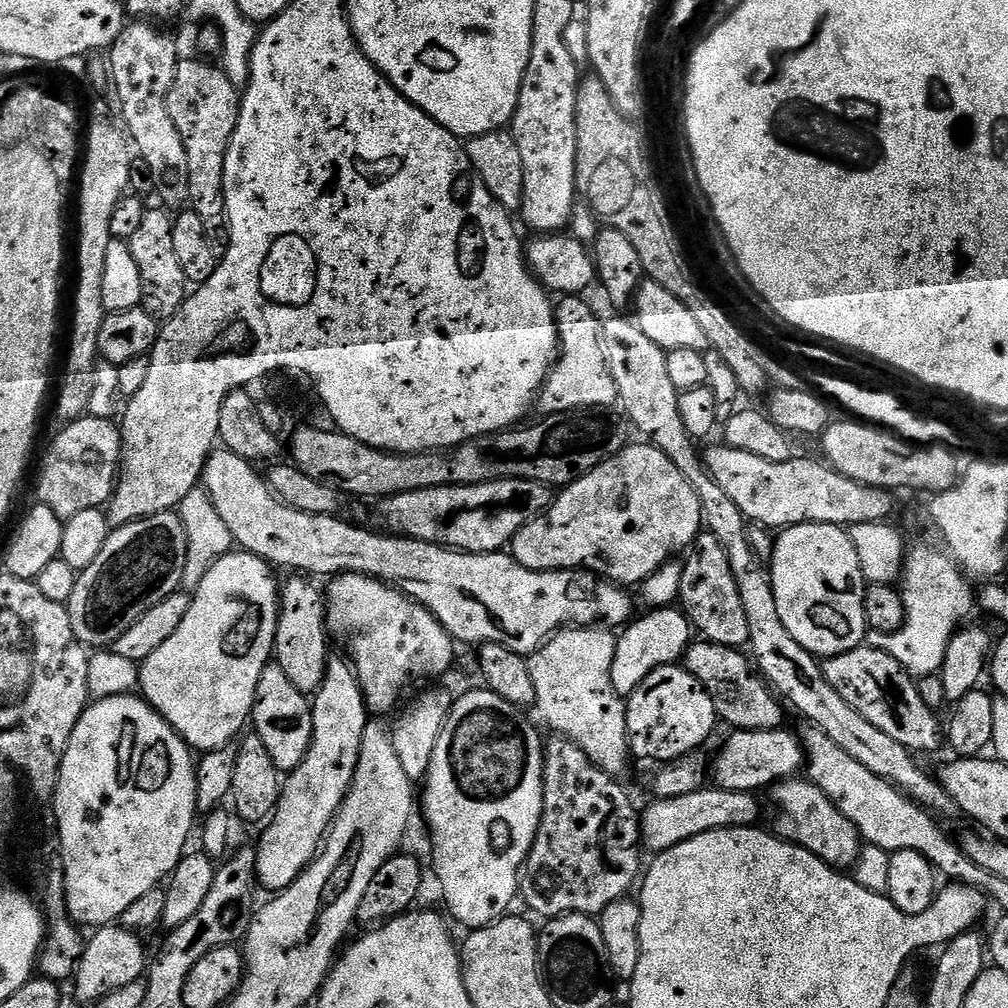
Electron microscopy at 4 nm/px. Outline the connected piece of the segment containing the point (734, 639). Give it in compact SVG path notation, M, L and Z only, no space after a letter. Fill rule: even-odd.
M704 530L697 536L687 556L688 560L683 561L678 604L688 617L688 623L699 635L700 632L704 635L701 637L707 643L743 649L748 642L750 626L746 626L746 610L742 607L742 598L738 595L738 585L734 582L734 573L730 571L730 558L726 558L726 550L722 550L714 534Z

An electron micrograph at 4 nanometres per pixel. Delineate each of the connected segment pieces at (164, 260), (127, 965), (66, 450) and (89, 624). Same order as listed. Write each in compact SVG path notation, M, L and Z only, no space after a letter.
M145 211L130 243L134 263L138 265L138 274L142 274L140 307L144 308L146 314L150 314L158 322L167 322L184 305L190 292L190 285L182 274L182 265L178 263L178 257L174 254L173 217L167 211L159 211Z
M101 926L87 937L84 953L76 967L74 985L76 996L88 1006L95 1005L97 1000L106 998L110 990L118 990L130 982L141 979L146 972L144 944L139 935L128 931L123 926Z
M85 414L63 427L44 456L35 499L50 506L60 520L66 521L81 510L104 508L111 500L120 467L120 425L112 418Z
M176 510L147 516L121 528L112 528L98 558L94 558L94 562L90 562L90 566L77 575L74 594L70 594L67 602L70 626L74 626L74 634L80 643L92 650L111 649L118 638L122 638L122 634L126 634L126 630L130 630L130 626L134 626L134 622L150 610L150 606L158 606L162 598L177 592L184 582L187 549L186 530Z

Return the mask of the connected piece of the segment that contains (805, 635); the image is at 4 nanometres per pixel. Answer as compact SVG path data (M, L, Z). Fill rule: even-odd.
M794 524L783 529L772 546L770 575L778 614L807 652L827 658L865 643L869 631L864 609L866 581L858 550L841 525Z

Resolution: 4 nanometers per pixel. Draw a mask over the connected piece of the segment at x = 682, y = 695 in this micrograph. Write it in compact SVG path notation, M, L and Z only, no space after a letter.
M679 663L667 664L650 674L626 700L626 730L631 755L640 760L667 762L703 749L718 725L714 698Z

